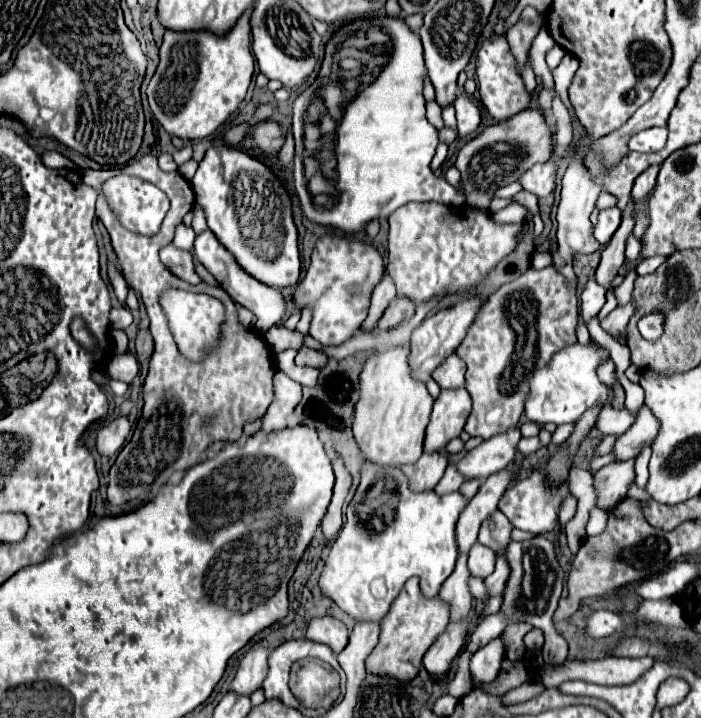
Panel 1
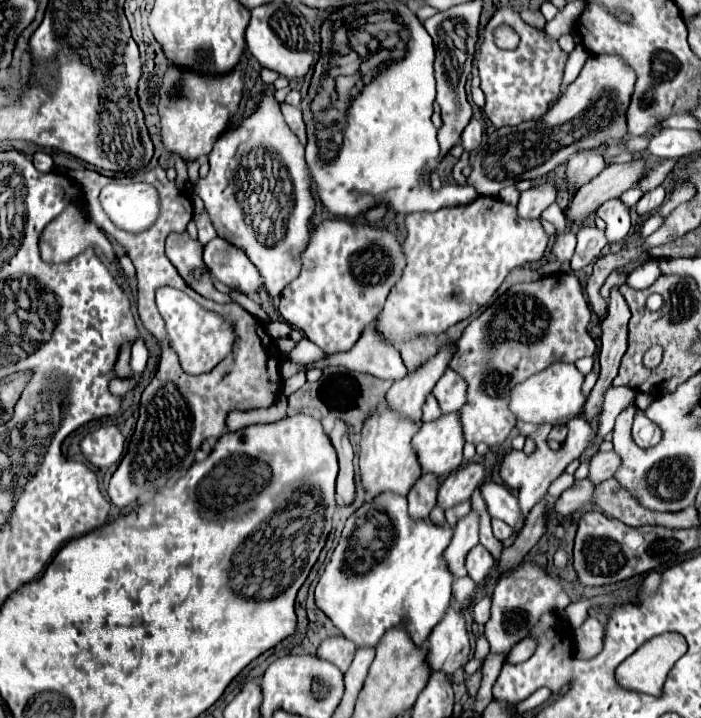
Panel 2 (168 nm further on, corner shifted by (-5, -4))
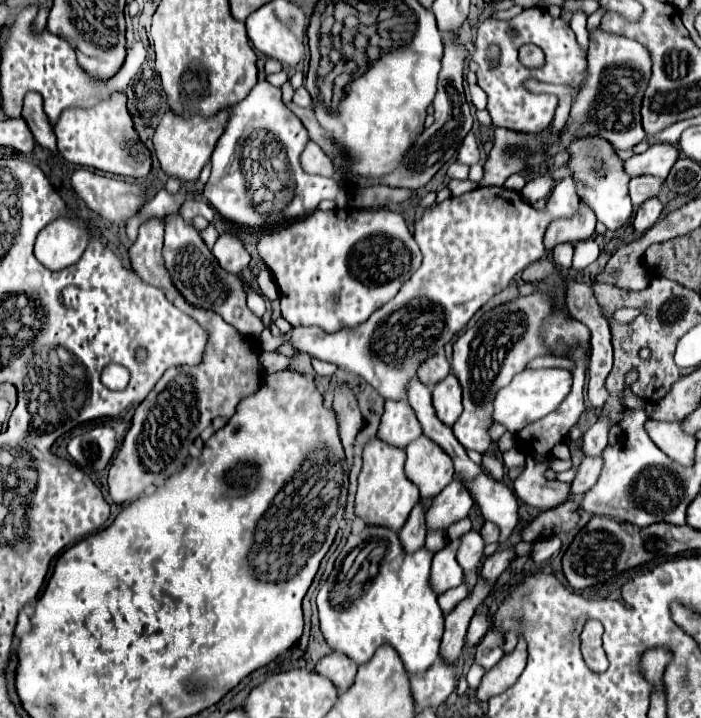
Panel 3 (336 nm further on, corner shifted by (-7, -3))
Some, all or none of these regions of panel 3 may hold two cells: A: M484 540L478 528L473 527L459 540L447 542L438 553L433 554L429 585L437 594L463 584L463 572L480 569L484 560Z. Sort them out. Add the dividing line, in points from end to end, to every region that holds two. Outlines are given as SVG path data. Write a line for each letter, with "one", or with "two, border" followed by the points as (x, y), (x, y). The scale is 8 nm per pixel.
A: two, border (459, 539), (455, 558), (463, 571)

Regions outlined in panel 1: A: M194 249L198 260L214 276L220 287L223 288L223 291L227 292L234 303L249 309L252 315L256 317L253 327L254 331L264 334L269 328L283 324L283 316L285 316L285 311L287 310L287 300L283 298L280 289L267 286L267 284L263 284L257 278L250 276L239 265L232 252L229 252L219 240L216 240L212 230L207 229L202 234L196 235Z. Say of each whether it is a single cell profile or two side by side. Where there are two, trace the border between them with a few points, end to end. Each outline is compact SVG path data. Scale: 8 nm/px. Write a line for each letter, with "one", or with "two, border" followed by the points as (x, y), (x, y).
A: one

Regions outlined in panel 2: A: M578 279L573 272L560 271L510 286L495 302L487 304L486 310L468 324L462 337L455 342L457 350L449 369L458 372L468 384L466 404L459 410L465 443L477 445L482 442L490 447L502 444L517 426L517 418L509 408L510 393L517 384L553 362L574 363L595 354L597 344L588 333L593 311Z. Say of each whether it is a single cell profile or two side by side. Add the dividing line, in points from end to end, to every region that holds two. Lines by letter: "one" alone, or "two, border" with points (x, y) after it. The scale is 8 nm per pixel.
A: one

